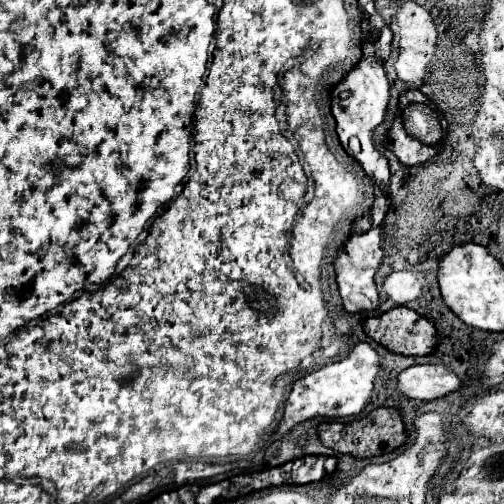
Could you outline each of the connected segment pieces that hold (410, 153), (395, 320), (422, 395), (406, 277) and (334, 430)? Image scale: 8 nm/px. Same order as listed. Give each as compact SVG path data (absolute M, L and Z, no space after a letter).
M394 122L392 130L388 132L388 148L396 154L396 158L404 166L416 166L422 162L428 162L438 154L436 148L426 146L418 140L414 140L402 126L402 122Z
M404 306L368 318L364 330L384 348L388 346L389 351L406 356L426 356L428 352L434 352L438 344L434 322Z
M444 364L410 366L398 376L398 390L414 400L434 400L460 390L462 380Z
M392 272L384 278L384 290L394 302L404 304L420 296L422 282L412 272Z
M376 408L368 416L352 420L348 424L322 422L318 430L320 430L320 440L324 446L330 446L336 452L350 454L356 458L372 458L380 454L390 454L406 444L406 428L404 428L402 414L398 408Z

